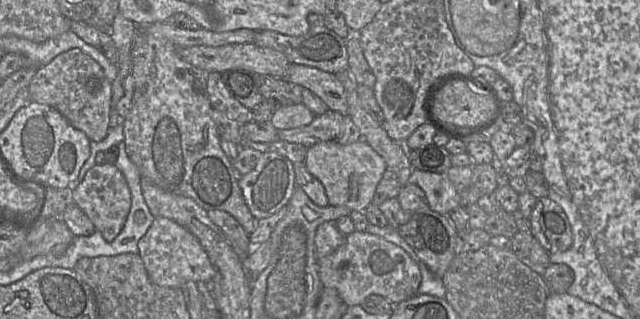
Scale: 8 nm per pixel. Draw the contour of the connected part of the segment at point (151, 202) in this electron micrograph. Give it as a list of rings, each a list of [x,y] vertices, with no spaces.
[[[141,178],[140,184],[144,200],[155,218],[164,217],[183,227],[197,219],[220,233],[218,226],[208,217],[207,211],[193,199],[167,193],[144,178]]]

